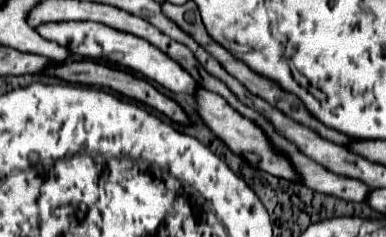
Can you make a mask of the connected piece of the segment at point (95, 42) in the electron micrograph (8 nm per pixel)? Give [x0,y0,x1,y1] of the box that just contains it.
[37,23,199,97]

